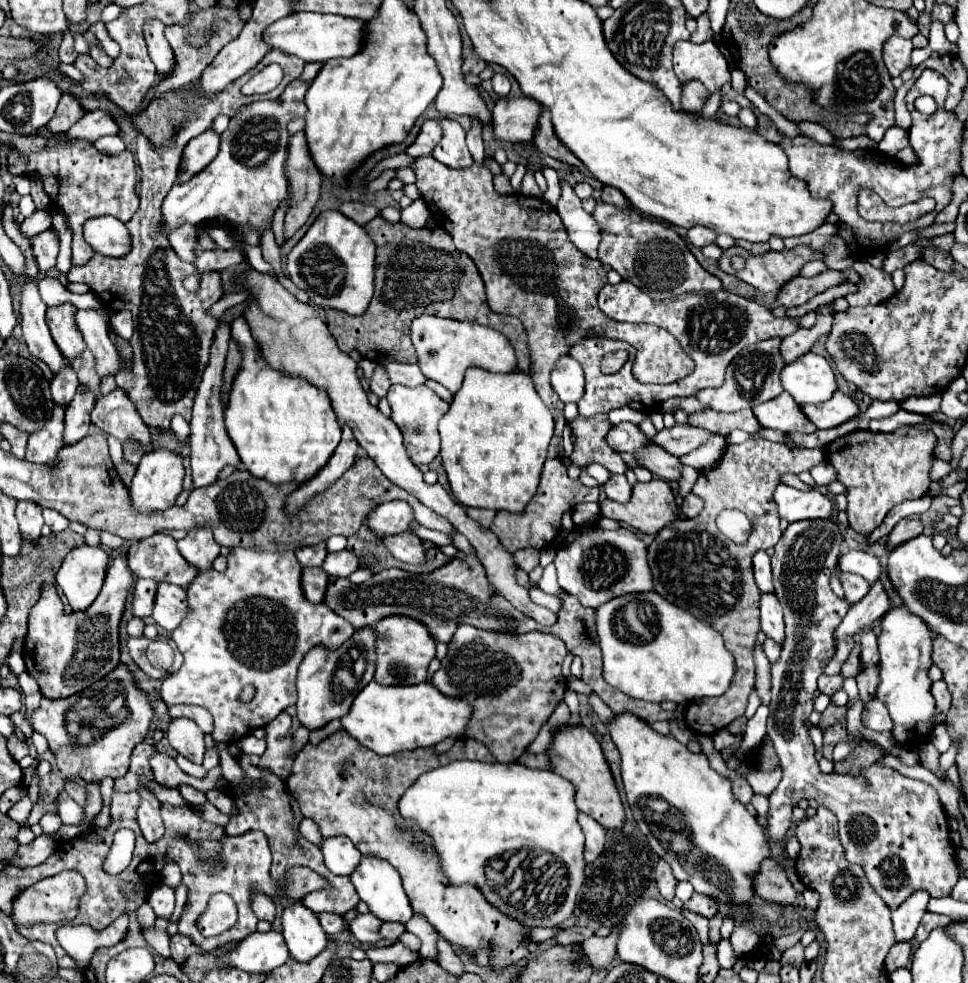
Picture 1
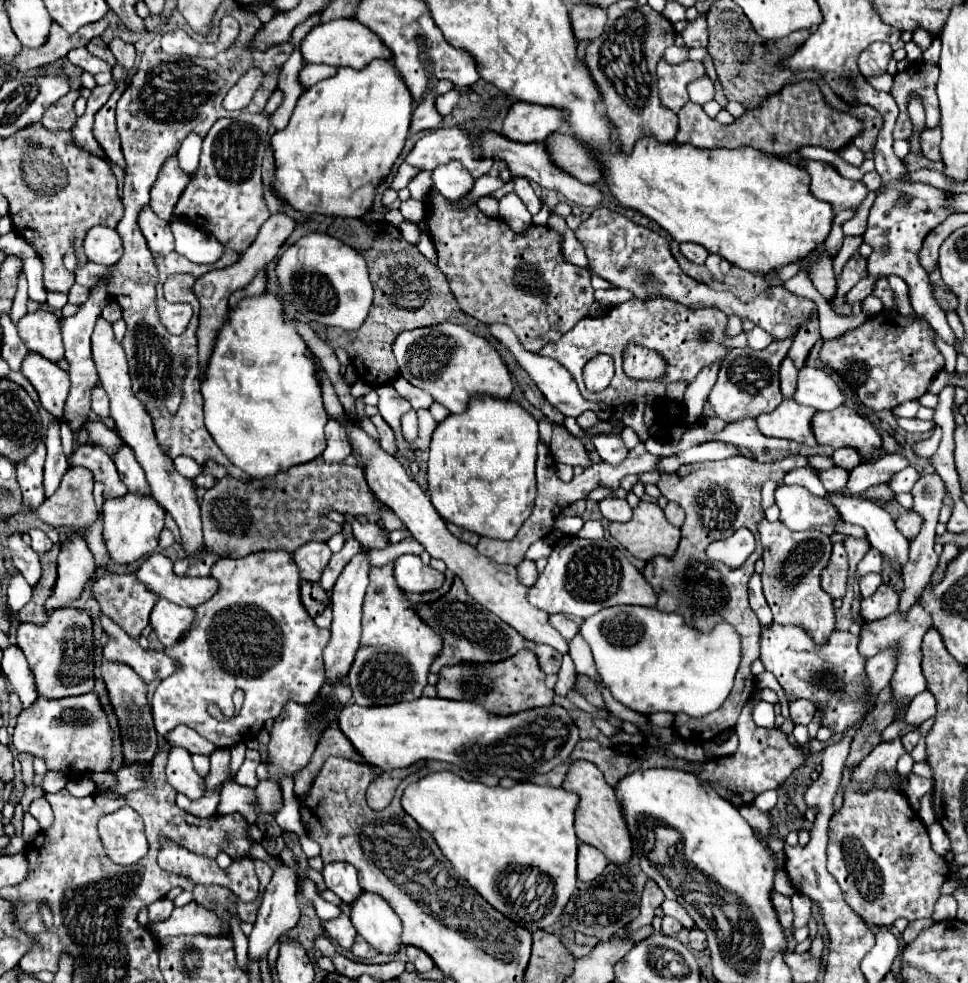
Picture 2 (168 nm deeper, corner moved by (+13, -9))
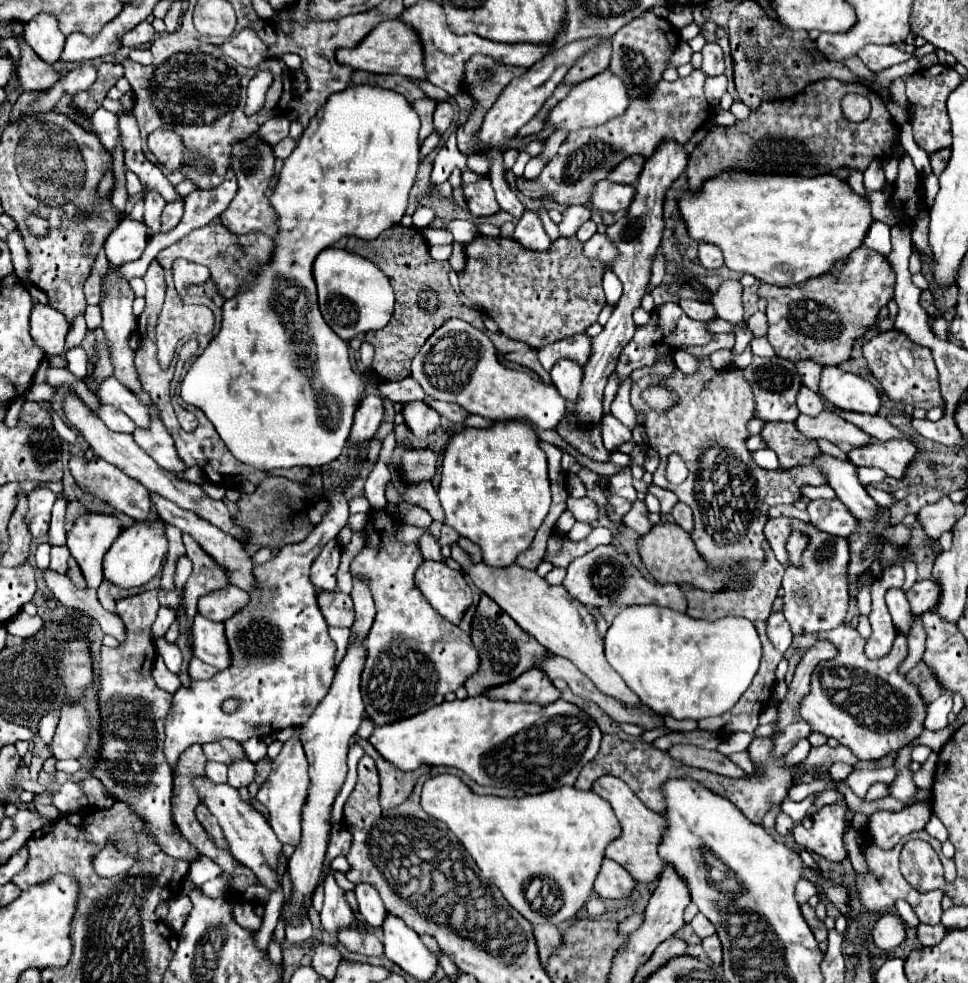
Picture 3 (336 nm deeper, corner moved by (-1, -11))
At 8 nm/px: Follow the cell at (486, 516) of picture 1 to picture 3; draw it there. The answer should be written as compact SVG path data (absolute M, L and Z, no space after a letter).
M460 538L460 540L458 540L458 546L460 546L468 556L470 556L470 560L472 560L474 564L482 562L482 556L480 556L480 554L482 554L482 550L480 550L474 542L468 542L466 538Z

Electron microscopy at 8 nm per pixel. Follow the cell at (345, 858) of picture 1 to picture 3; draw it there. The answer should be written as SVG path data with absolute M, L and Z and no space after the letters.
M358 884L354 894L360 904L360 918L372 928L382 928L388 912L386 912L378 892L374 888L370 888L370 884Z

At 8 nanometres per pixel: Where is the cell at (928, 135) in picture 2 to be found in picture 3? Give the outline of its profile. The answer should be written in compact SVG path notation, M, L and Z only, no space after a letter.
M944 148L944 150L940 150L938 154L930 156L930 160L932 160L932 172L934 172L936 176L940 176L940 174L942 174L942 170L946 168L948 160L950 160L950 150L948 150L948 148Z

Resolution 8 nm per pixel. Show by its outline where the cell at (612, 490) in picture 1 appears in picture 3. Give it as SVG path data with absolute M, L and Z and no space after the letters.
M636 500L636 502L632 504L632 510L624 516L622 522L624 522L628 528L636 530L638 534L646 534L646 532L650 532L650 528L652 528L652 524L650 524L650 520L648 520L646 504L640 502L640 500Z

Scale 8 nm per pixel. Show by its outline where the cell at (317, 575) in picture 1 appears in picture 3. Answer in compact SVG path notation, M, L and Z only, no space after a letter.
M320 592L318 596L320 610L328 626L352 628L354 624L354 604L352 598L344 592Z

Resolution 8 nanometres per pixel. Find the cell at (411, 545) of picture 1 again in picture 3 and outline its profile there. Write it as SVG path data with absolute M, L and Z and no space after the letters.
M426 560L416 572L416 582L428 602L452 624L460 624L472 604L472 590L462 572Z

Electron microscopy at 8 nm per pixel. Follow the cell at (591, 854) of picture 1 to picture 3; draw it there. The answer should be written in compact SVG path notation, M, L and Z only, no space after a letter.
M604 860L602 862L602 870L594 882L594 892L600 898L610 898L610 900L622 900L628 898L634 890L636 882L634 878L616 862L612 860Z

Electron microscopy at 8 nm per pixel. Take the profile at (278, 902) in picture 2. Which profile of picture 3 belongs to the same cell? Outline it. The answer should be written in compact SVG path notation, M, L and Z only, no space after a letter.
M362 644L348 646L346 658L336 670L332 688L328 696L318 704L318 708L312 712L306 724L300 728L286 728L278 732L278 740L290 740L298 738L304 746L308 764L310 764L310 788L306 796L306 804L302 810L302 840L296 846L292 858L290 858L290 880L292 880L292 900L288 908L284 910L284 920L298 922L296 916L302 912L302 902L314 892L320 866L326 854L326 846L330 840L330 828L332 828L332 804L346 780L346 754L348 754L348 740L358 730L362 718L364 718L364 704L360 696L360 674L362 664L366 660L366 648Z

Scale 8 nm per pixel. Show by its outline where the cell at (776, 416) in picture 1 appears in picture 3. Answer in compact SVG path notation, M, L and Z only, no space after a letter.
M824 410L816 418L800 414L798 420L794 422L796 428L810 438L828 438L832 444L836 444L842 452L850 452L858 446L870 444L870 436L862 432L858 426L842 420L836 412Z

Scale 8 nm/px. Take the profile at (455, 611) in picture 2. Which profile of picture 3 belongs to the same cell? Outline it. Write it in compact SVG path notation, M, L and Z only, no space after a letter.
M486 594L480 598L478 608L476 608L476 616L472 622L472 640L474 640L474 646L478 648L482 664L480 664L478 672L474 676L470 676L470 680L466 680L468 696L478 696L498 684L508 684L508 682L516 680L522 672L526 672L534 666L534 656L542 656L542 652L544 652L544 648L534 638L530 638L528 632L524 632Z

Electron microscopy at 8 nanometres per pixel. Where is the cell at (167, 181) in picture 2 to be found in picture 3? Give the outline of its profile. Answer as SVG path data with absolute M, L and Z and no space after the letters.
M182 200L166 204L166 208L162 212L162 232L170 232L172 228L176 228L178 222L182 220L182 214L184 214L184 202Z

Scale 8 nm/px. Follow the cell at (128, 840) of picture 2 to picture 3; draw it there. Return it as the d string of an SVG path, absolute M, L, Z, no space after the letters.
M106 846L96 858L94 858L94 868L100 876L116 876L126 872L126 868L130 868L130 864L134 864L134 858L122 854L116 850L116 846Z

